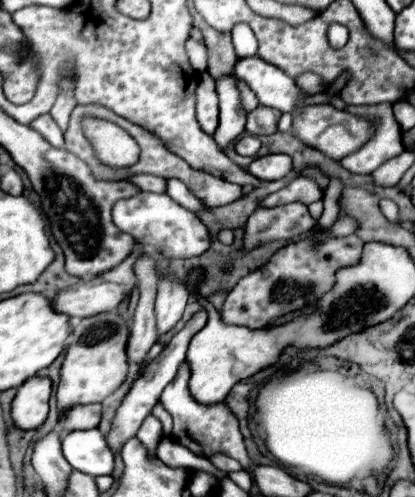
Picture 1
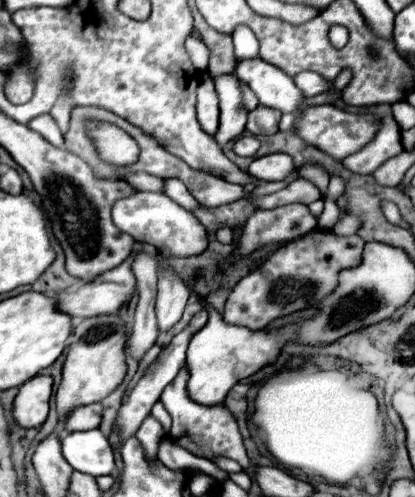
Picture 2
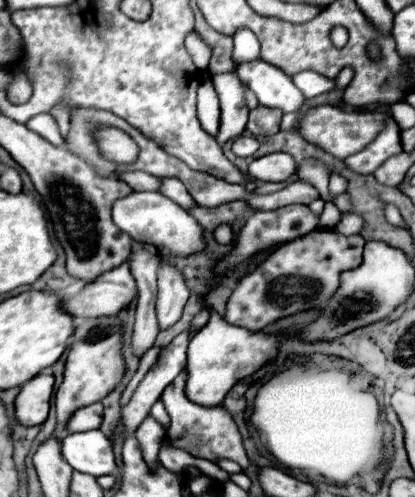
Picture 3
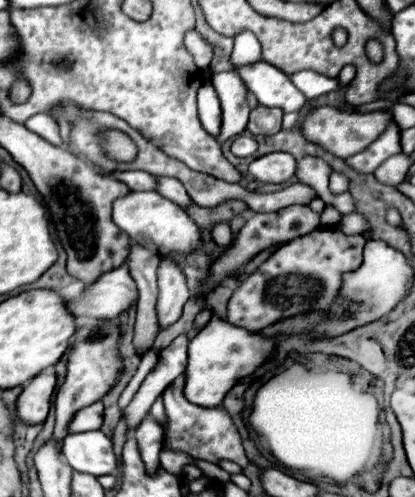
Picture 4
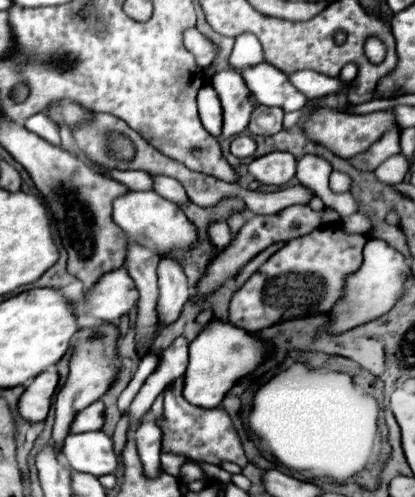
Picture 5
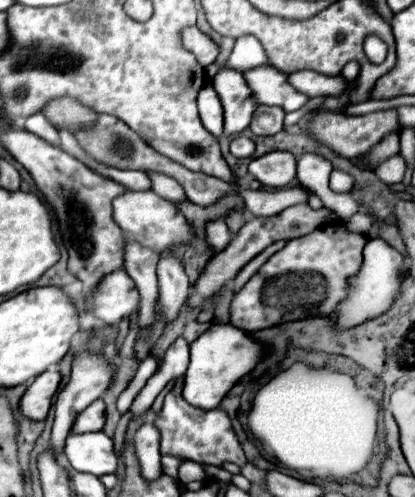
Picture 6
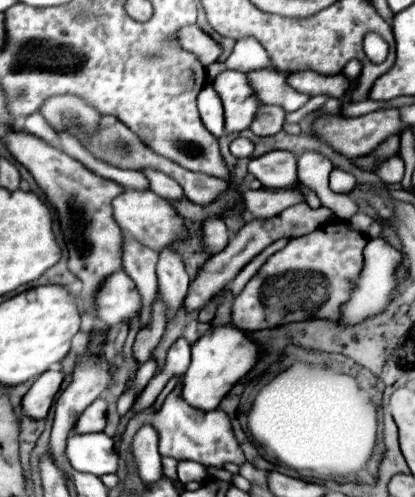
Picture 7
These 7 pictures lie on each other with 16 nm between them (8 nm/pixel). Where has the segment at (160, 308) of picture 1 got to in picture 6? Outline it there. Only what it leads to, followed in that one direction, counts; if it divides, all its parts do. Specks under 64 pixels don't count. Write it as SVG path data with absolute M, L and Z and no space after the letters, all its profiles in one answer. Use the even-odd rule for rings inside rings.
M164 252L158 262L158 288L160 288L160 308L164 308L164 322L172 322L178 318L180 308L186 304L188 276L182 268L182 262L172 256L172 252Z

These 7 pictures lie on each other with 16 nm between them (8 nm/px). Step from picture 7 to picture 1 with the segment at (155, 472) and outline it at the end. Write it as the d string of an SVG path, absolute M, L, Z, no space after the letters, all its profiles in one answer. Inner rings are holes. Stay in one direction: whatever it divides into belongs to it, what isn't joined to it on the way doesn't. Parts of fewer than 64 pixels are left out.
M154 414L146 416L146 420L142 422L142 426L140 426L140 430L138 430L136 436L138 436L138 440L148 448L148 452L154 454L156 444L158 444L158 440L162 438L162 422L160 422Z

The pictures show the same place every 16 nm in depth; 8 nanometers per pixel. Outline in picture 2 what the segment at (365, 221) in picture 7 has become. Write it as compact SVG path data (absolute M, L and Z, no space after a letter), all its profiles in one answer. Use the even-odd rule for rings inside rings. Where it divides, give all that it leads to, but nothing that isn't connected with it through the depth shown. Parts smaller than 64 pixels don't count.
M342 216L330 230L326 230L328 234L340 234L340 236L350 236L360 228L360 220L354 216Z

